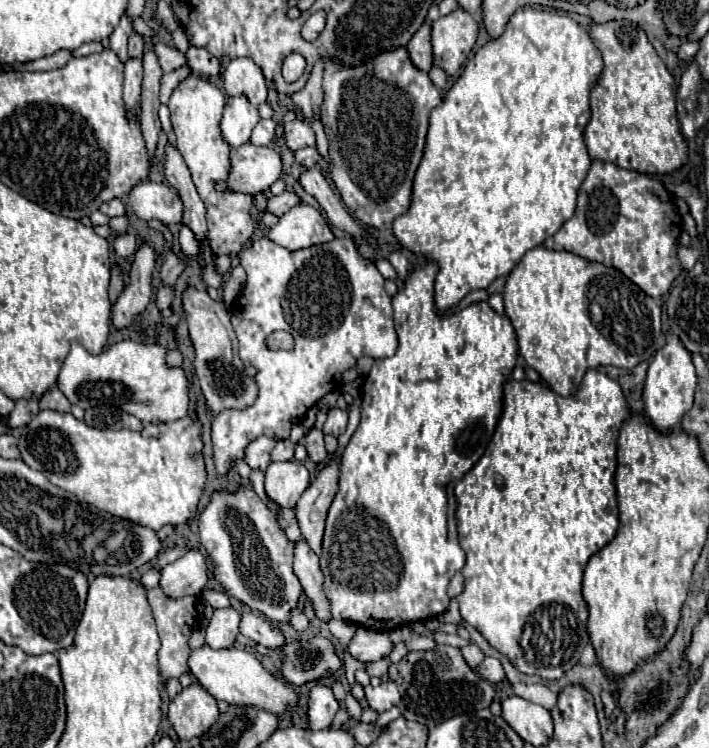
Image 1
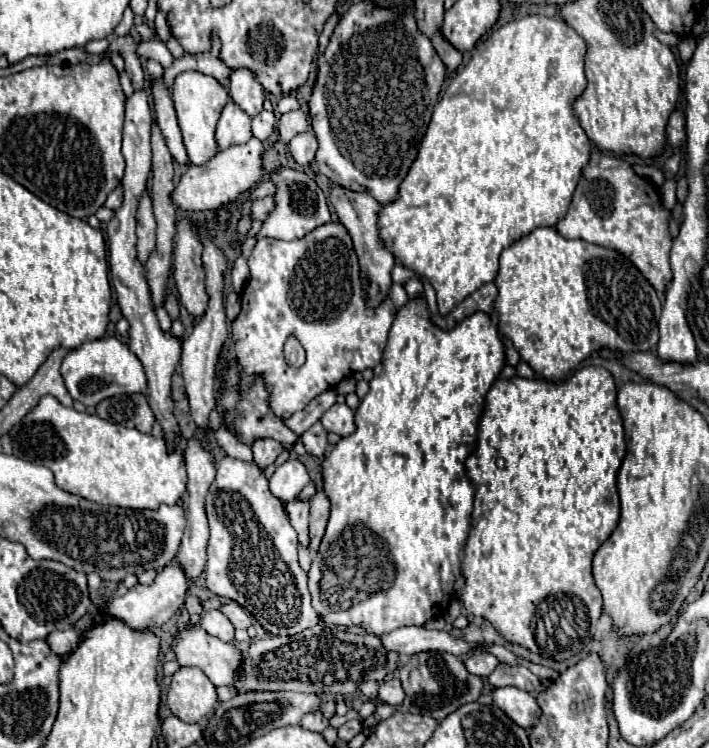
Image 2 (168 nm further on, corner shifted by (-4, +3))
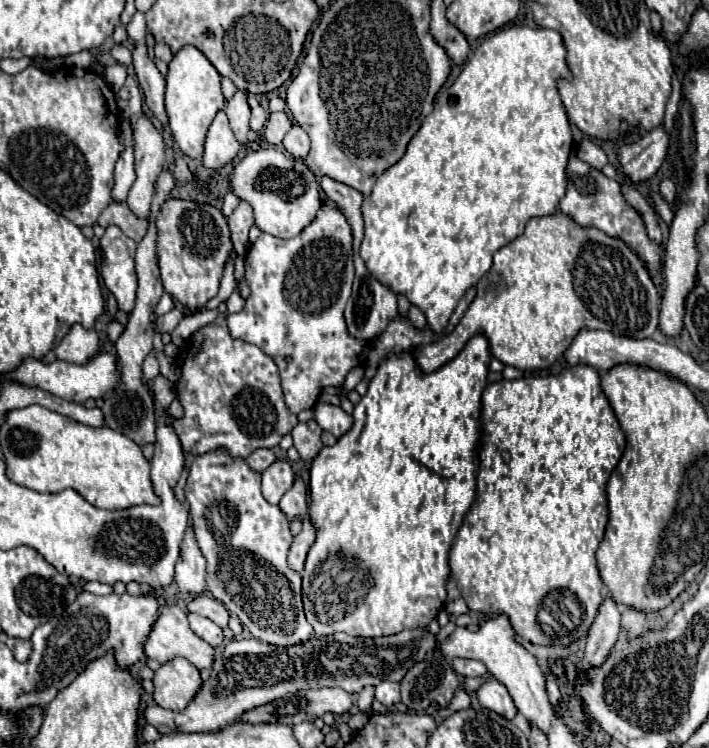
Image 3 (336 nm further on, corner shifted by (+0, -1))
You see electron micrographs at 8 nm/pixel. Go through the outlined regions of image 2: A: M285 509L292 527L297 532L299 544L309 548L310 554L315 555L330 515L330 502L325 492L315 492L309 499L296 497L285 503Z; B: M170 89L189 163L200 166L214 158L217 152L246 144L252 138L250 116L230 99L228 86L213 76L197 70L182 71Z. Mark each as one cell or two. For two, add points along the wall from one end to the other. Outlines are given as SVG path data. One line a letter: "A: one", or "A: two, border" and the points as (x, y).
A: two, border (309, 499), (308, 523), (308, 547)
B: two, border (229, 98), (221, 109), (214, 129), (215, 144), (219, 150)

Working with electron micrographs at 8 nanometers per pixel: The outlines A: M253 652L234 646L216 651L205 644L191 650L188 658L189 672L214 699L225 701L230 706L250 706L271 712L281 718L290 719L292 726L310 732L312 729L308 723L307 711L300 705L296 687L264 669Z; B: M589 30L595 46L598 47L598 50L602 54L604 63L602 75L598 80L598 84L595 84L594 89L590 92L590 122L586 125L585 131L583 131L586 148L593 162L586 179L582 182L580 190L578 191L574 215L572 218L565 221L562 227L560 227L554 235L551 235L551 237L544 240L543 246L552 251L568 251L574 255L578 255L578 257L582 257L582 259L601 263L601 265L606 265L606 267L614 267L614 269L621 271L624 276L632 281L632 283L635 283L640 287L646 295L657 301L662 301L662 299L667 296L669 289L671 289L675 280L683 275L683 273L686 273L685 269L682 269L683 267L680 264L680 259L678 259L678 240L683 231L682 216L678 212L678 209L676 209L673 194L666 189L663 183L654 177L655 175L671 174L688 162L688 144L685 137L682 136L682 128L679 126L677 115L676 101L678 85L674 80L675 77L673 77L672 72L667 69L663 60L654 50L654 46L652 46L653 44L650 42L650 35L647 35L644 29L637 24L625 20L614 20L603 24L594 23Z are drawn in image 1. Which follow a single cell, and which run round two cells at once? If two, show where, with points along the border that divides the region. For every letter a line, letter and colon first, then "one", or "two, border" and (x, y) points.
A: one
B: two, border (593, 161), (613, 162), (622, 168), (653, 176)

